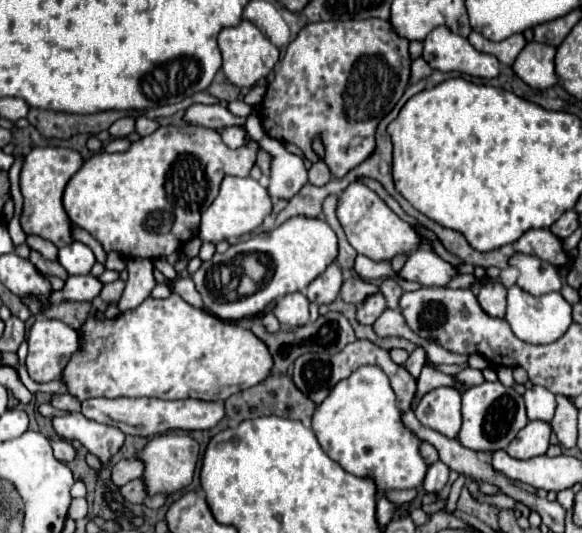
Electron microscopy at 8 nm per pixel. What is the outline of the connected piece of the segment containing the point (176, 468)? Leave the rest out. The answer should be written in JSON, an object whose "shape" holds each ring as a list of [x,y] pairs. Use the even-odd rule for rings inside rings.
{"shape":[[[158,434],[150,438],[148,444],[136,452],[136,458],[144,462],[144,472],[142,472],[144,492],[148,496],[156,496],[156,494],[174,494],[186,488],[192,482],[198,462],[198,452],[200,452],[198,442],[188,434]]]}

